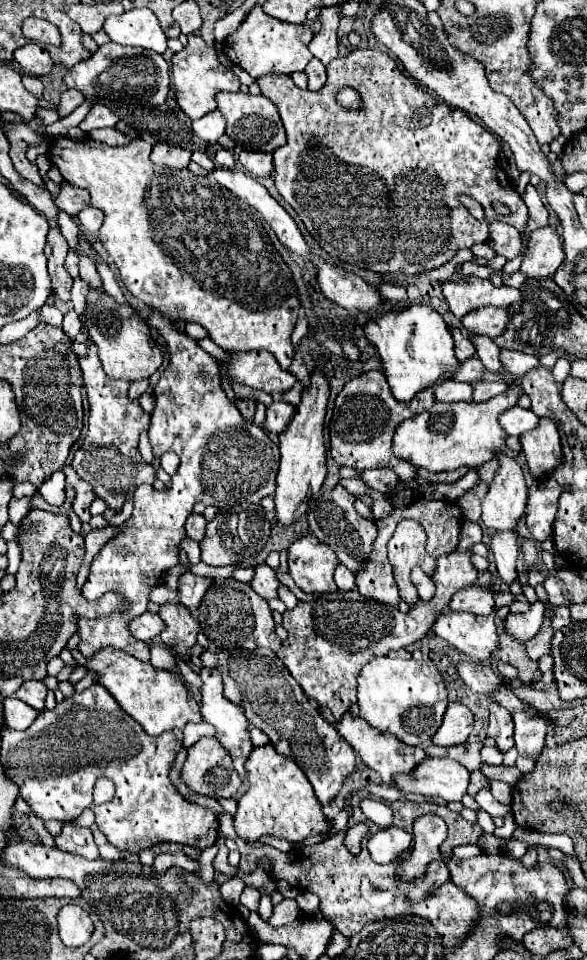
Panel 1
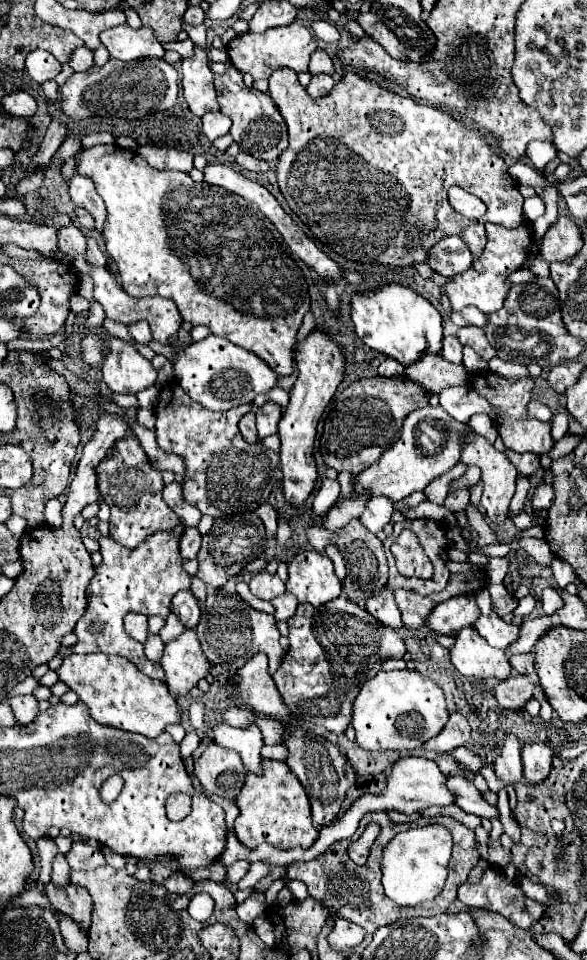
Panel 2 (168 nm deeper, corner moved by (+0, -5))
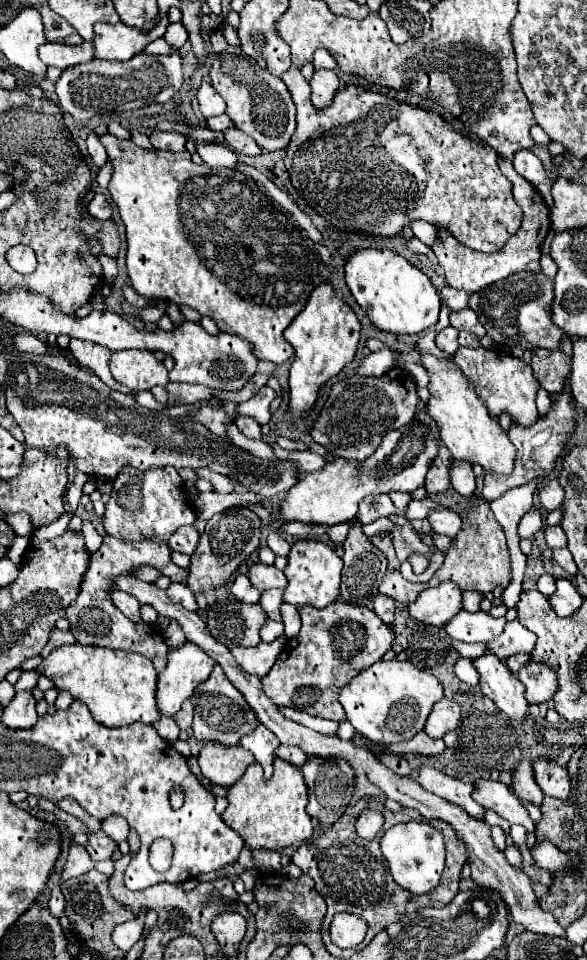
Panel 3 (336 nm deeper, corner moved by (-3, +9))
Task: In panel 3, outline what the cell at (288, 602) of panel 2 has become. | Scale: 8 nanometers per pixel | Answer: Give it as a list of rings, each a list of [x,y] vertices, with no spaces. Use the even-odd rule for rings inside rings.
[[[268,589],[268,591],[262,593],[260,605],[268,613],[270,619],[282,619],[282,615],[280,615],[280,605],[284,603],[282,595],[284,595],[282,589]]]

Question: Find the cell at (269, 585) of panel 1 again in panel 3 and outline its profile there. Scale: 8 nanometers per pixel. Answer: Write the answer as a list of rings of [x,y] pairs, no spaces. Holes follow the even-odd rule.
[[[254,563],[246,575],[248,575],[250,583],[260,591],[266,591],[272,587],[286,589],[286,585],[288,585],[286,575],[280,569],[276,569],[274,565],[266,565],[266,563]]]

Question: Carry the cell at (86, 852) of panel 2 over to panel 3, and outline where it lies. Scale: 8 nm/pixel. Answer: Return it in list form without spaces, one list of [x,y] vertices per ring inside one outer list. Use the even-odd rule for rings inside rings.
[[[104,831],[98,833],[90,833],[88,835],[88,843],[86,843],[86,851],[94,861],[100,859],[110,859],[112,853],[118,849],[118,843],[114,839],[110,839]]]

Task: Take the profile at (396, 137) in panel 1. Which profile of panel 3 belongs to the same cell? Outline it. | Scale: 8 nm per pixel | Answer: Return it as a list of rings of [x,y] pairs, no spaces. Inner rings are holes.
[[[288,67],[282,73],[282,81],[288,85],[294,99],[298,123],[286,147],[284,165],[298,195],[334,229],[394,237],[400,235],[412,221],[422,219],[452,231],[462,245],[474,251],[494,253],[520,227],[522,209],[512,199],[512,183],[506,175],[502,175],[496,151],[472,141],[462,131],[456,131],[442,115],[358,85],[338,89],[328,107],[316,109],[310,101],[310,85],[302,77],[300,67]],[[416,143],[428,145],[426,157],[420,155]]]

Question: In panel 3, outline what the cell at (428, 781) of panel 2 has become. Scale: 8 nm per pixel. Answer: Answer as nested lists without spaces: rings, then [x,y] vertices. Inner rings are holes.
[[[424,763],[418,767],[418,777],[416,781],[430,793],[444,797],[446,801],[452,801],[456,805],[460,805],[462,809],[466,809],[472,817],[482,817],[484,815],[484,807],[478,805],[472,799],[472,783],[464,783],[460,779],[448,777],[442,771],[434,769],[432,765]]]

